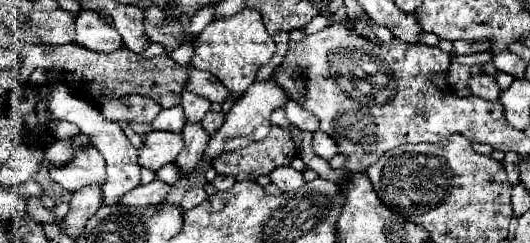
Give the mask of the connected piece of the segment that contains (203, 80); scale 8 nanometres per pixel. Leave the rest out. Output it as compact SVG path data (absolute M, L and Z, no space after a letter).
M191 70L191 80L187 82L187 90L217 104L223 104L231 98L231 92L227 92L227 88L223 88L221 82L215 76L211 76L211 72Z

